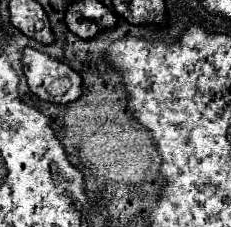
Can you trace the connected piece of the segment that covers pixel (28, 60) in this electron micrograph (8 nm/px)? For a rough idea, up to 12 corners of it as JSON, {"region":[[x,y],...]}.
{"region":[[30,47],[22,63],[30,91],[68,105],[82,95],[70,65]]}

